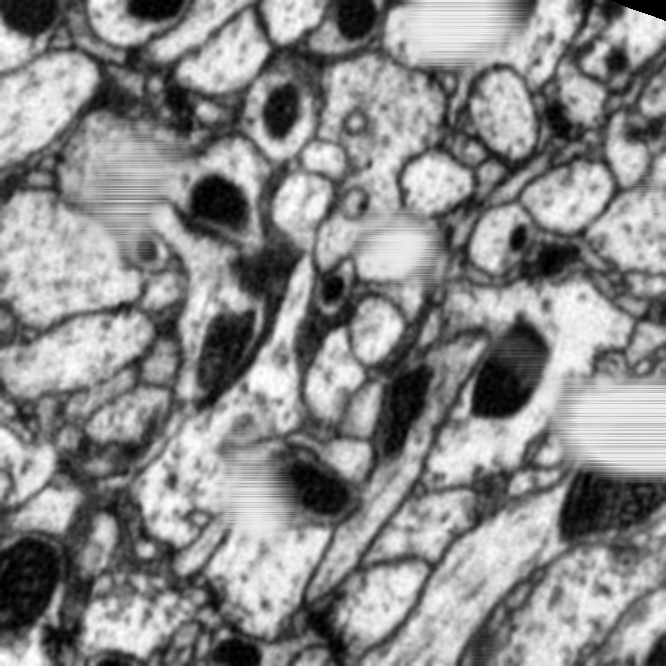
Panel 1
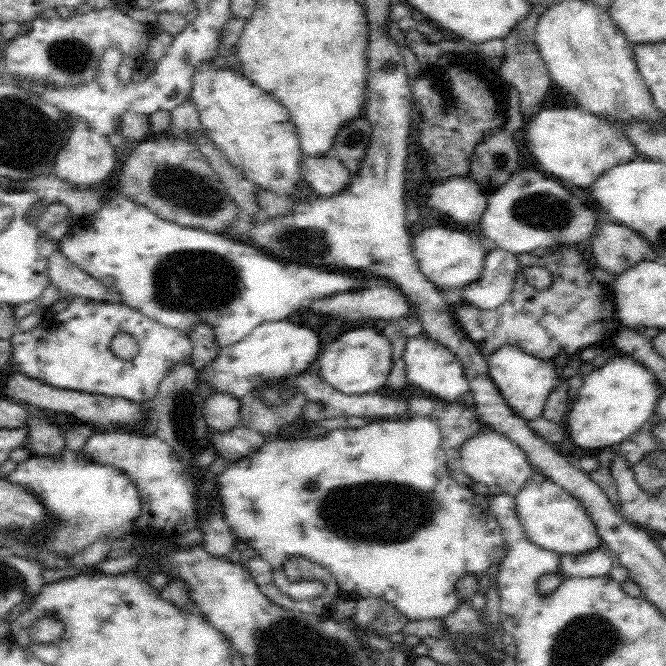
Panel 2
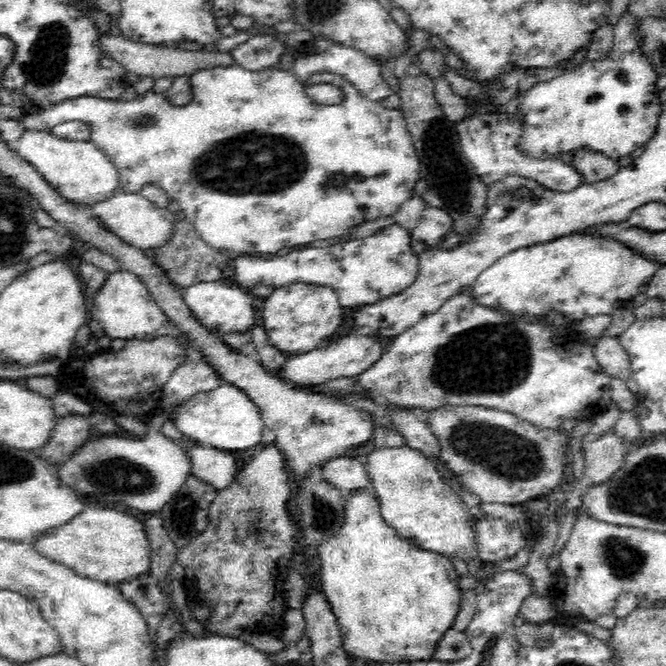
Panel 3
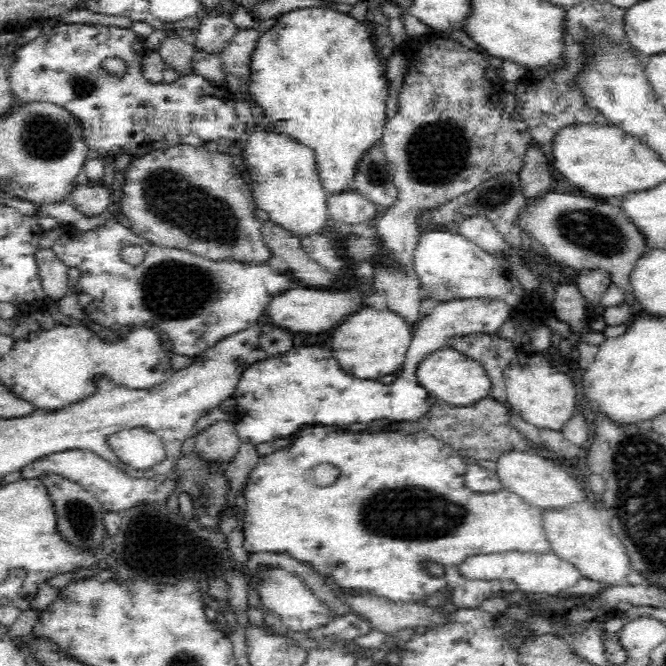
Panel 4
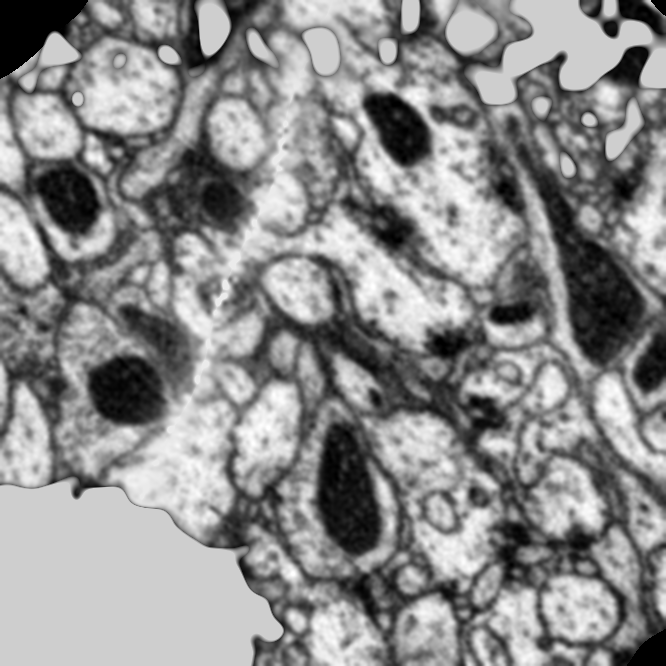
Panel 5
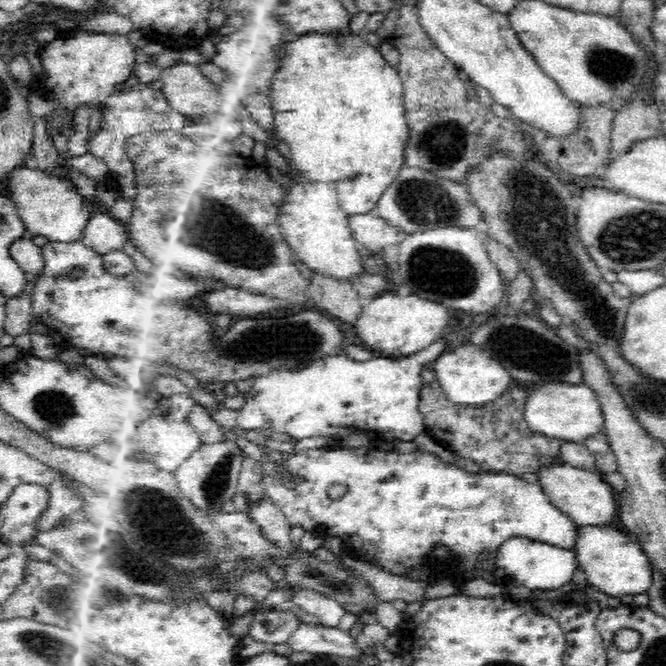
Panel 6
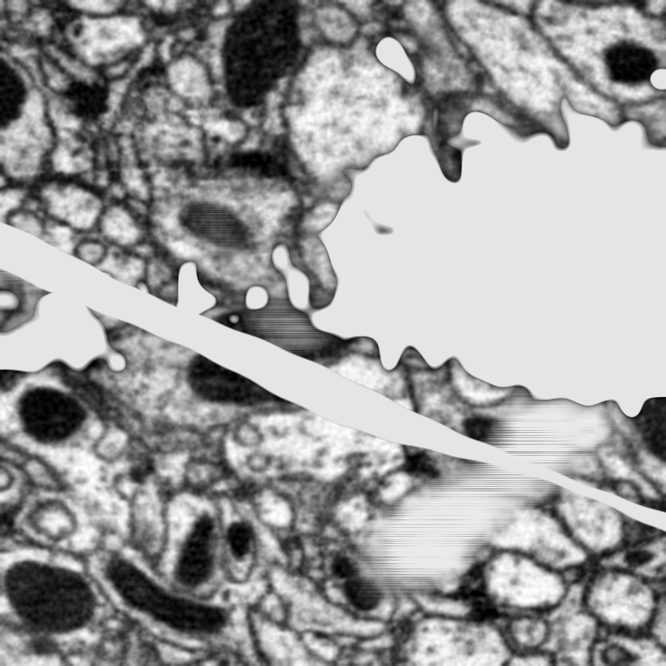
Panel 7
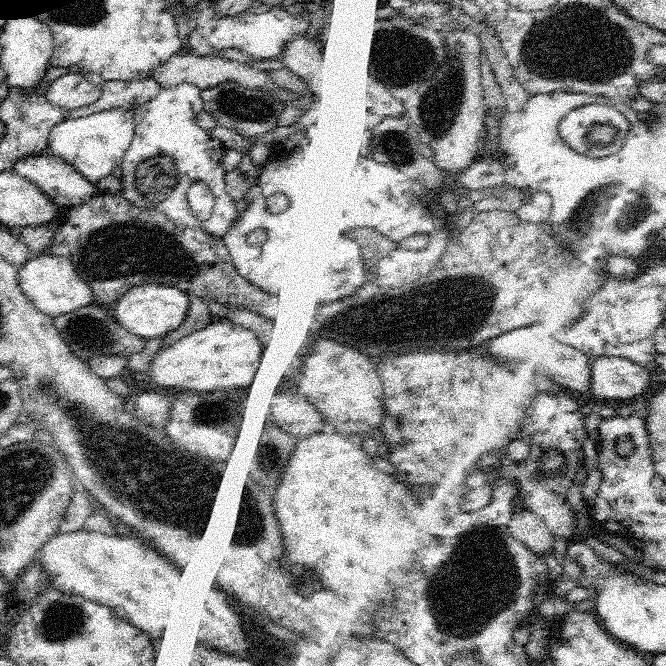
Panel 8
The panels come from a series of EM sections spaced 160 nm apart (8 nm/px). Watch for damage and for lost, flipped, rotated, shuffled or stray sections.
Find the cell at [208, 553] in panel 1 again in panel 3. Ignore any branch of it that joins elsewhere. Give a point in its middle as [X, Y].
[611, 358]

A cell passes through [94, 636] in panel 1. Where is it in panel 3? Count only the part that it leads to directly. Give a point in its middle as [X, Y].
[662, 352]

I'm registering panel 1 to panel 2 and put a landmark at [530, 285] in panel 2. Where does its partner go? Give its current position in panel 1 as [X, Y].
[356, 132]

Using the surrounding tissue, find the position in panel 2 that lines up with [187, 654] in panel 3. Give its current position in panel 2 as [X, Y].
[519, 33]

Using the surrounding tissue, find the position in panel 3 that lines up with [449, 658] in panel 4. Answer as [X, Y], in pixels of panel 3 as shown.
[177, 25]

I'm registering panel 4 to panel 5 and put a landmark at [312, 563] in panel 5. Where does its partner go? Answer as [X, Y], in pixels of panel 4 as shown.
[178, 152]

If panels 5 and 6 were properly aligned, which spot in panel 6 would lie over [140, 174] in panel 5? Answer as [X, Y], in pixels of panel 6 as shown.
[587, 304]

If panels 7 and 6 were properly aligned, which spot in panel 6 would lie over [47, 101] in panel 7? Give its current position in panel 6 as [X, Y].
[40, 120]

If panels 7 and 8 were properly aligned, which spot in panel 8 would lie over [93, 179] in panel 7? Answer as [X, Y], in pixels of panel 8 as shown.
[616, 424]

